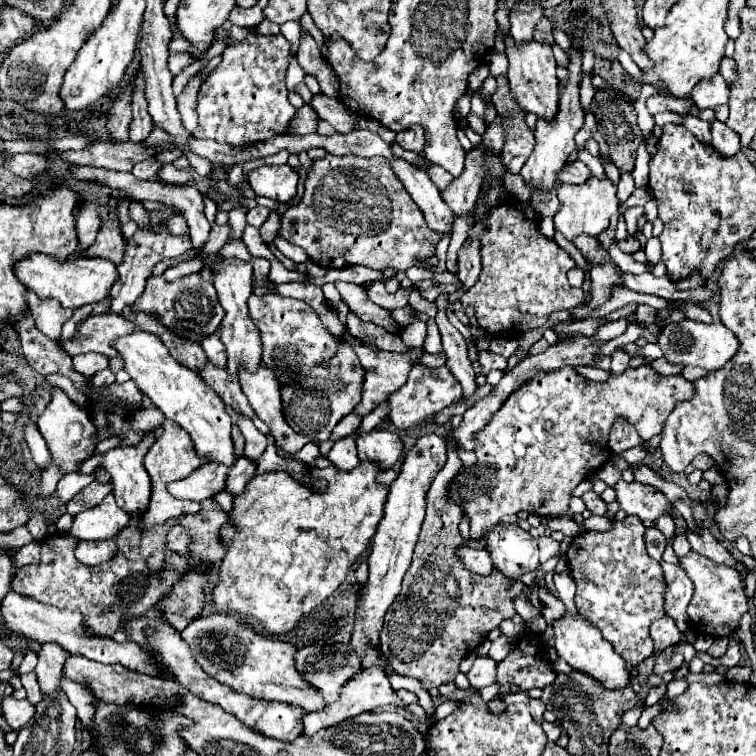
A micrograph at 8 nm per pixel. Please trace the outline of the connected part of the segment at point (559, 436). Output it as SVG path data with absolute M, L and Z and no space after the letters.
M646 365L628 367L602 384L580 376L574 366L552 372L540 370L520 390L512 392L488 426L476 434L478 462L472 470L462 470L452 482L452 500L462 504L470 516L470 536L484 538L506 514L520 510L540 518L572 518L568 514L572 490L612 458L608 448L612 422L624 416L644 440L650 440L662 432L676 402L688 400L692 394L694 386L686 378L660 376Z

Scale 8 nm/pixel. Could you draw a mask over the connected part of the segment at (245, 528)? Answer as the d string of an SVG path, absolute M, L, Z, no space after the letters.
M364 464L352 472L340 472L338 468L312 468L312 476L328 480L328 490L324 494L314 494L286 472L254 476L248 482L246 492L234 498L228 520L220 528L226 556L218 572L218 584L212 590L214 608L218 612L238 612L256 618L268 634L290 632L304 614L334 594L334 590L346 580L352 562L364 552L368 540L374 536L388 496L388 488L374 480L376 472L376 466Z

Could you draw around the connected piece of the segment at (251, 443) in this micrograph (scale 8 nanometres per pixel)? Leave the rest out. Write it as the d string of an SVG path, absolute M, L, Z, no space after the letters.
M228 410L234 418L234 424L242 430L244 438L246 438L246 450L244 450L244 456L252 462L258 462L266 450L266 436L258 432L258 428L248 420L248 418L240 418L240 414L236 414L234 410Z

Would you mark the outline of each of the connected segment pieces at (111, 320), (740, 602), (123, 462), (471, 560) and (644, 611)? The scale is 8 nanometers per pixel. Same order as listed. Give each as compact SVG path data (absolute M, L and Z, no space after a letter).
M100 314L100 316L90 316L82 326L80 334L66 340L62 346L70 356L84 354L84 352L100 352L110 358L120 356L112 342L116 338L122 338L126 334L132 334L136 324L124 316L118 314Z
M694 550L688 552L684 558L680 558L680 566L688 574L688 578L694 582L694 596L688 604L688 616L694 630L700 634L710 634L710 636L730 636L738 628L742 614L748 610L744 582L738 570L716 564Z
M148 434L148 438L144 438L138 446L126 448L126 446L118 446L112 448L108 454L96 454L81 463L78 473L89 474L93 471L95 464L102 464L108 474L110 474L110 484L114 488L114 496L116 496L116 504L130 516L130 520L138 522L138 518L146 512L148 504L150 504L150 476L144 468L144 456L146 450L152 446L154 436Z
M462 546L460 558L468 566L468 570L472 570L476 574L490 574L492 560L490 560L490 554L486 550L472 550L472 548Z
M628 516L622 522L614 522L614 528L610 532L588 532L584 536L576 536L568 548L570 576L578 584L576 608L580 608L584 616L602 630L602 636L614 646L614 650L630 666L636 666L640 660L652 654L654 642L650 636L650 624L666 614L664 612L666 582L662 576L662 566L658 560L648 556L644 544L644 530L646 528L640 522L640 518Z

